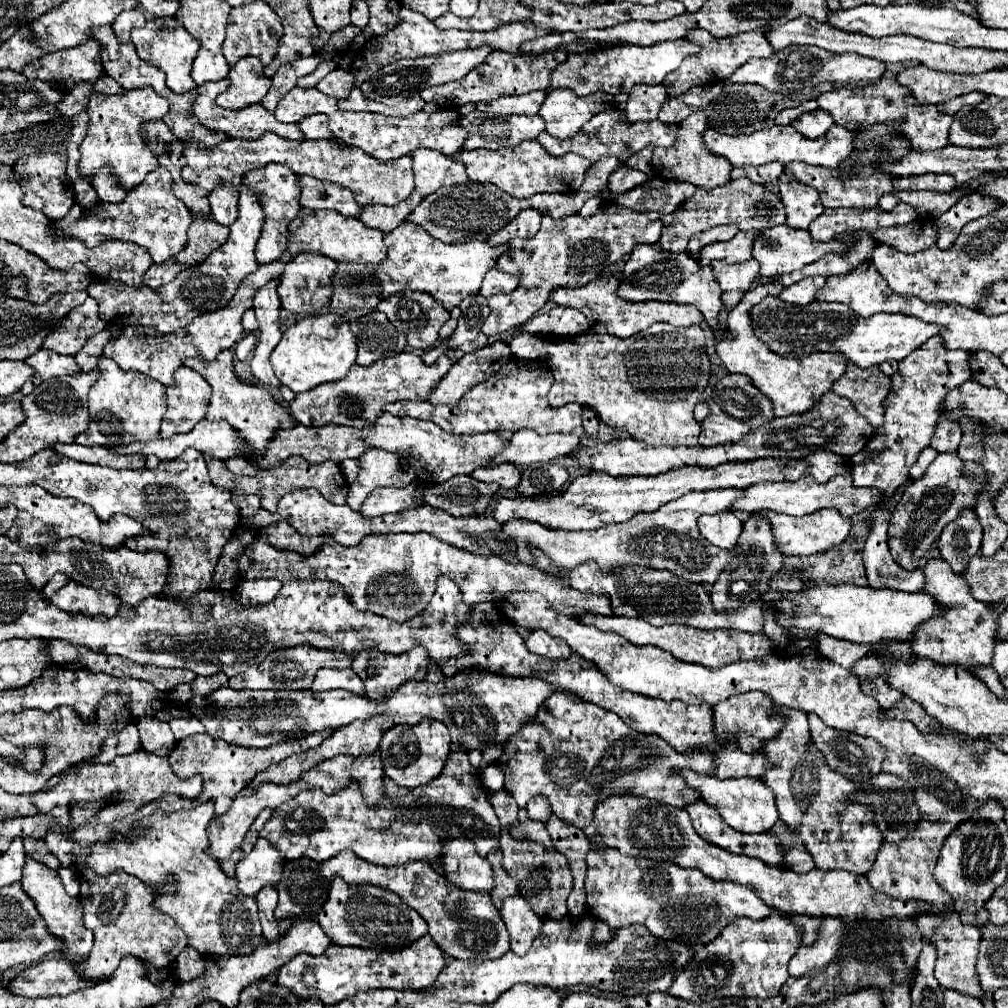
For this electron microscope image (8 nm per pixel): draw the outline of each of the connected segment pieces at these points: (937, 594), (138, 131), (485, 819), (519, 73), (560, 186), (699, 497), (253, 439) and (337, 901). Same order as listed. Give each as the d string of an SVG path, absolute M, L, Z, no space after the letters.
M930 559L924 565L924 573L928 577L924 591L930 593L942 607L946 607L946 611L920 625L918 635L910 641L918 657L932 659L936 663L956 663L964 669L972 669L972 665L990 665L996 643L996 617L1000 609L976 601L964 577L954 573L944 559Z
M134 89L126 91L124 95L100 95L94 93L88 101L88 115L90 125L86 139L80 145L80 173L84 179L92 179L92 173L96 173L100 167L110 165L116 171L116 177L126 189L136 187L148 173L158 169L158 159L150 151L146 139L142 137L142 125L152 119L162 119L168 113L168 101L158 97L154 89Z
M462 751L450 753L444 773L440 773L436 781L412 789L404 797L388 797L388 805L380 805L380 809L368 809L364 797L360 797L360 789L354 785L336 793L336 797L312 789L276 807L260 831L260 837L272 841L288 861L296 861L304 855L322 863L348 849L360 859L380 865L402 865L408 861L440 863L440 841L458 835L474 839L480 857L486 857L500 839L500 823L486 799L480 773Z
M548 51L546 55L510 55L510 53L490 53L482 65L472 69L464 79L452 81L448 85L438 85L436 89L424 89L420 95L424 101L436 103L442 109L458 109L464 103L494 101L502 95L524 95L530 91L550 91L550 73L568 59L564 51Z
M522 141L516 147L504 147L498 151L488 149L462 151L450 155L450 159L464 163L466 175L472 181L492 183L516 199L526 199L536 193L574 193L582 185L584 173L592 165L588 159L576 153L552 157L538 141Z
M716 489L716 491L692 492L670 501L654 513L636 513L630 521L604 525L594 531L584 533L552 533L552 529L540 529L540 525L524 525L522 521L512 521L512 525L504 525L504 531L516 539L518 559L524 565L532 563L532 555L528 551L528 543L544 551L552 563L560 569L574 569L576 565L594 559L600 567L610 569L616 565L644 565L652 569L666 569L682 579L696 583L714 583L718 575L724 571L728 561L732 559L730 551L716 549L700 534L698 517L704 513L720 513L728 511L732 497L736 497L740 489Z
M230 349L222 351L214 361L188 359L188 361L184 361L184 365L186 367L192 367L200 375L204 375L204 379L212 387L212 399L210 399L206 417L210 421L226 419L234 429L238 429L252 443L252 447L260 455L266 453L266 447L274 439L274 435L276 435L278 429L292 429L296 425L296 421L290 417L290 413L286 411L286 407L278 405L272 399L268 387L264 387L264 385L260 385L260 387L246 385L246 383L242 383L242 381L238 381L234 377L234 353Z
M342 877L332 879L330 897L316 915L322 931L334 945L354 945L366 949L404 949L428 933L426 921L404 905L404 901L376 885L348 885Z

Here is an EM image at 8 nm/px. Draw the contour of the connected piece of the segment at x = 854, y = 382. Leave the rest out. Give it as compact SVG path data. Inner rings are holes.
M848 361L846 373L832 387L836 393L852 399L862 417L872 421L874 427L880 427L882 421L882 401L890 389L890 377L884 375L878 367L860 369Z

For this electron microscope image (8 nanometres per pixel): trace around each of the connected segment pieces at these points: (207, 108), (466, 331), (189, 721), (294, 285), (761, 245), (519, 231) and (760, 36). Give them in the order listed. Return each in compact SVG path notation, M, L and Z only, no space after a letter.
M226 77L226 79L220 79L216 83L208 83L208 85L198 87L198 97L196 97L196 103L194 103L194 115L198 117L198 121L202 125L206 125L210 129L216 129L216 131L224 131L224 133L228 133L234 139L256 139L256 137L260 137L260 135L264 135L268 131L276 133L276 135L280 135L284 139L290 139L290 141L304 141L306 139L296 123L286 125L286 123L276 121L274 113L270 113L262 105L250 105L248 109L242 109L242 111L240 109L238 111L228 111L228 109L218 107L216 105L216 97L220 93L224 93L228 89L228 85L230 85L230 79Z
M482 295L466 297L460 303L460 309L462 309L462 315L458 319L458 327L454 329L452 337L446 341L440 341L436 347L422 353L424 365L434 365L438 361L438 357L446 355L446 351L450 351L450 349L460 349L464 353L470 353L470 351L476 351L476 349L482 349L488 345L488 337L480 331L482 321L490 313L486 299Z
M194 717L170 719L170 721L168 721L168 725L170 725L172 733L174 733L174 741L176 741L176 743L178 743L178 741L182 741L182 739L186 739L186 737L190 737L190 735L194 735L194 733L202 733L202 731L204 731L202 723L200 723L200 721L196 721Z
M300 253L296 255L284 269L278 281L278 295L282 301L282 309L300 315L318 315L328 309L332 299L332 277L336 275L338 263L320 253Z
M776 225L776 227L770 227L770 229L762 231L762 235L754 241L754 251L752 253L754 253L754 259L760 263L760 275L764 279L768 279L768 277L774 277L774 275L798 271L804 265L808 265L808 263L812 263L812 261L816 261L816 259L820 259L828 253L844 253L844 251L846 251L846 247L840 241L840 237L818 243L818 241L812 241L810 233L804 231L804 229L792 229L790 225Z
M524 209L504 229L500 229L494 235L490 235L488 243L490 245L502 245L502 243L508 243L508 241L512 241L516 237L520 237L520 239L534 237L538 233L538 229L540 229L540 221L542 221L540 211L536 211L536 209Z
M693 29L688 32L690 41L696 41L702 51L696 57L688 57L688 61L684 61L684 65L680 65L680 69L672 71L666 79L664 79L664 87L668 89L668 97L678 97L682 93L686 93L690 87L696 85L706 85L706 83L718 83L726 77L730 77L740 65L744 65L744 61L748 61L750 57L772 57L772 45L766 39L766 29L756 29L756 31L746 31L746 33L738 33L726 39L716 39L709 32L703 29Z

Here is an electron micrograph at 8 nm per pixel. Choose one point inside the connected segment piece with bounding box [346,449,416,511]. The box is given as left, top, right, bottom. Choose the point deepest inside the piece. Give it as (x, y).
(378, 468)

